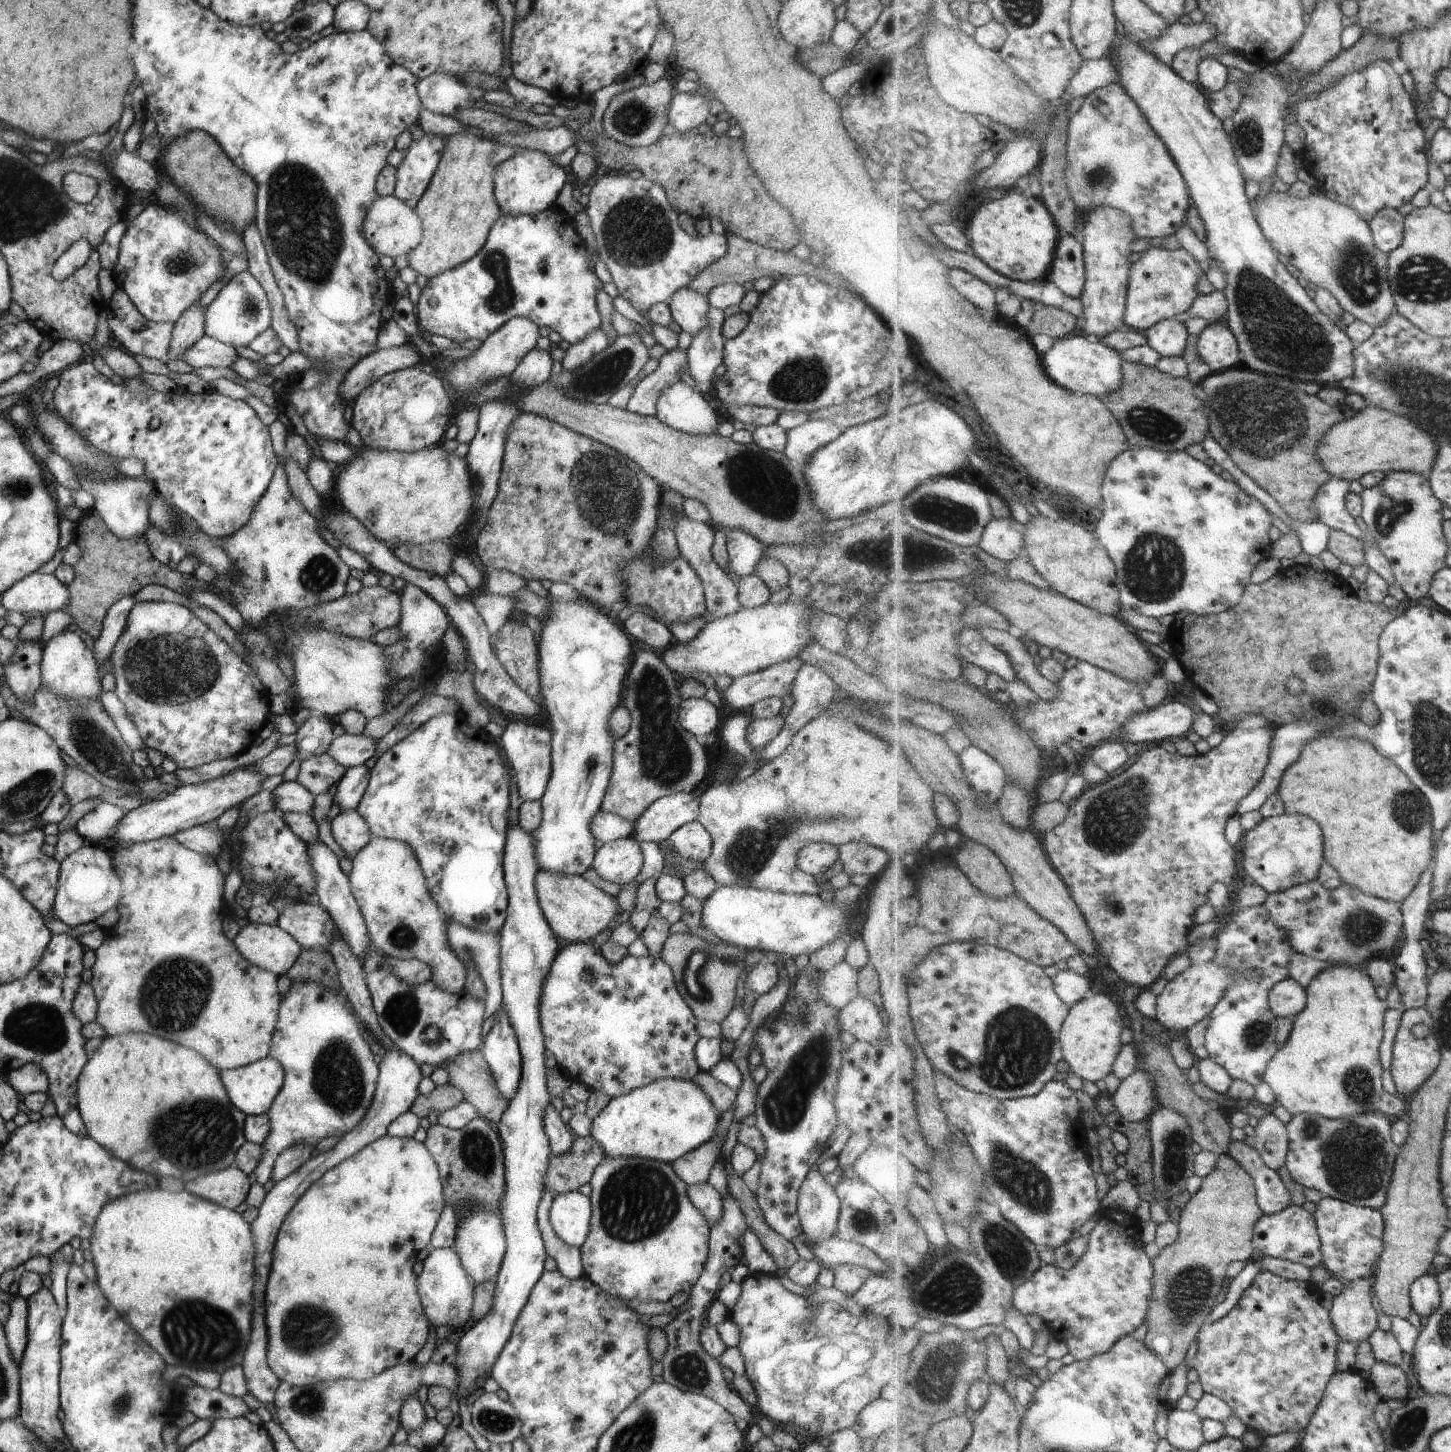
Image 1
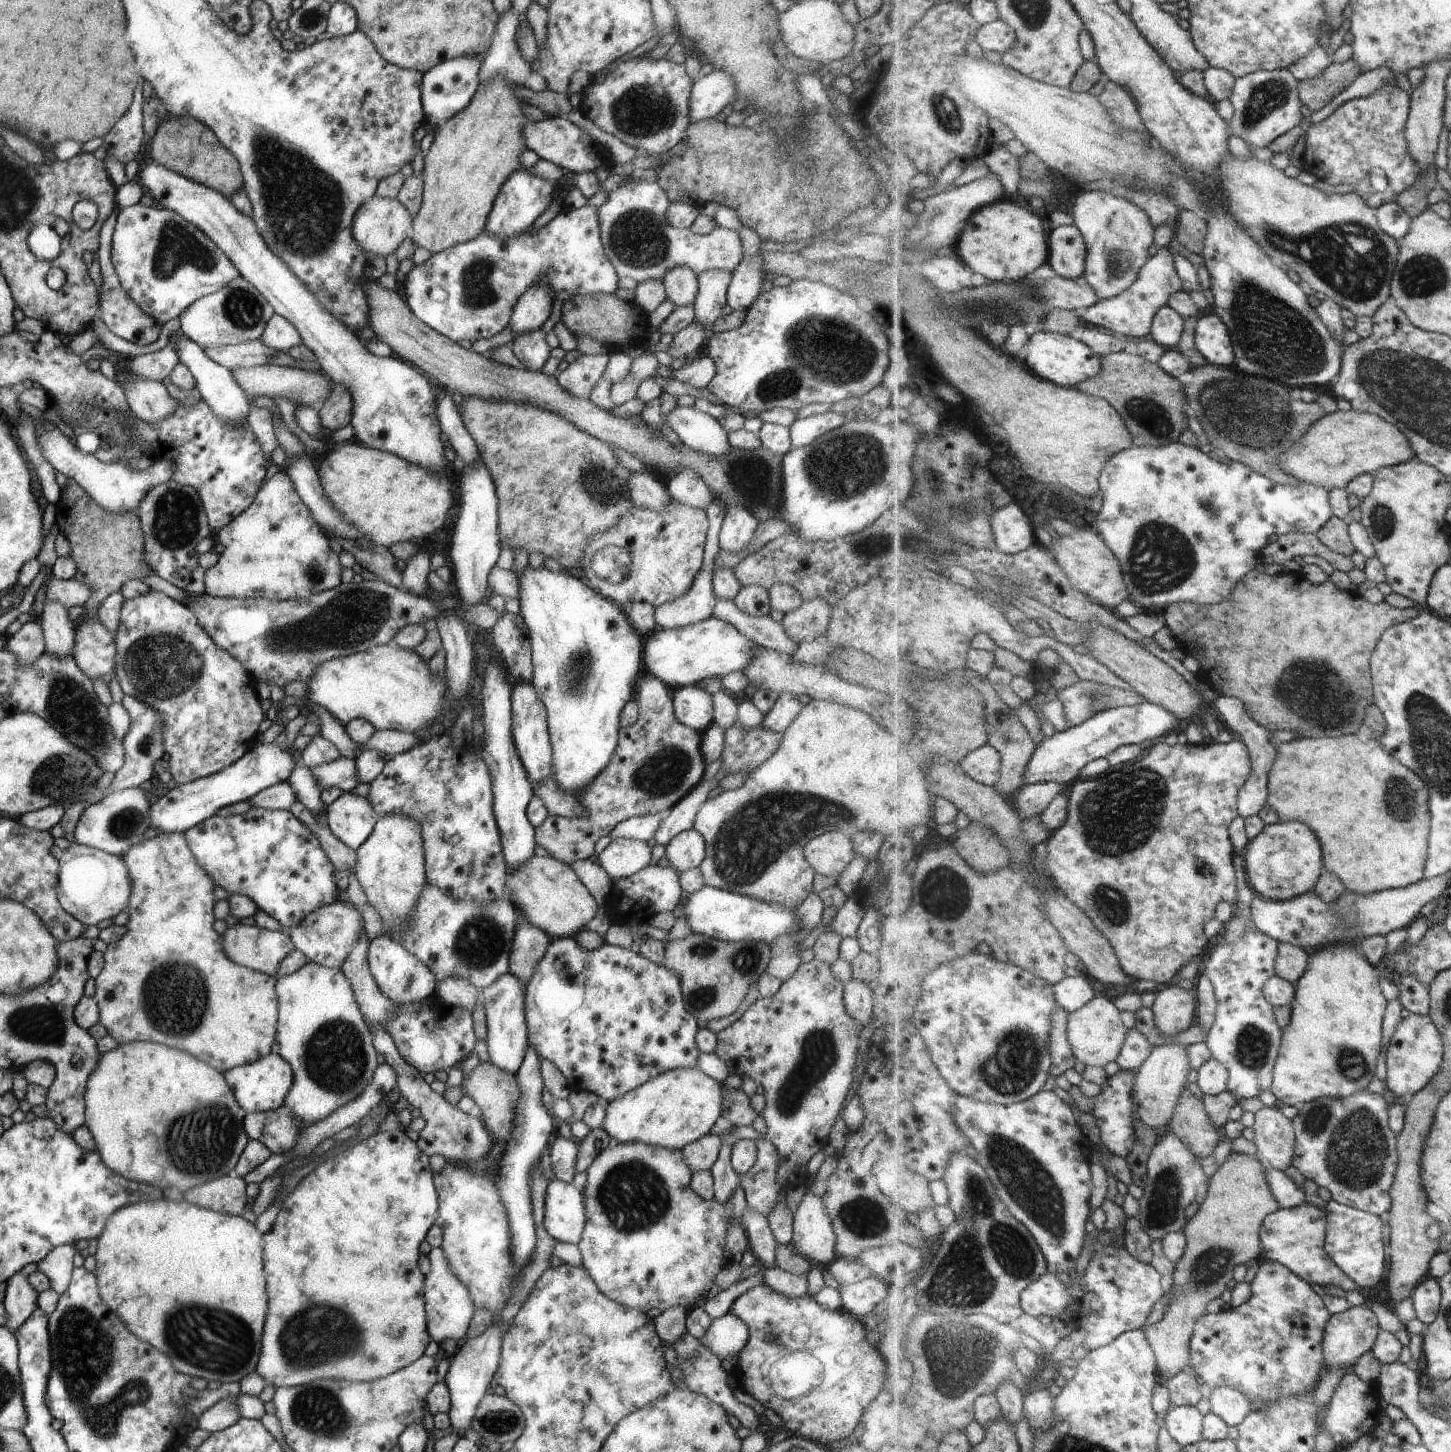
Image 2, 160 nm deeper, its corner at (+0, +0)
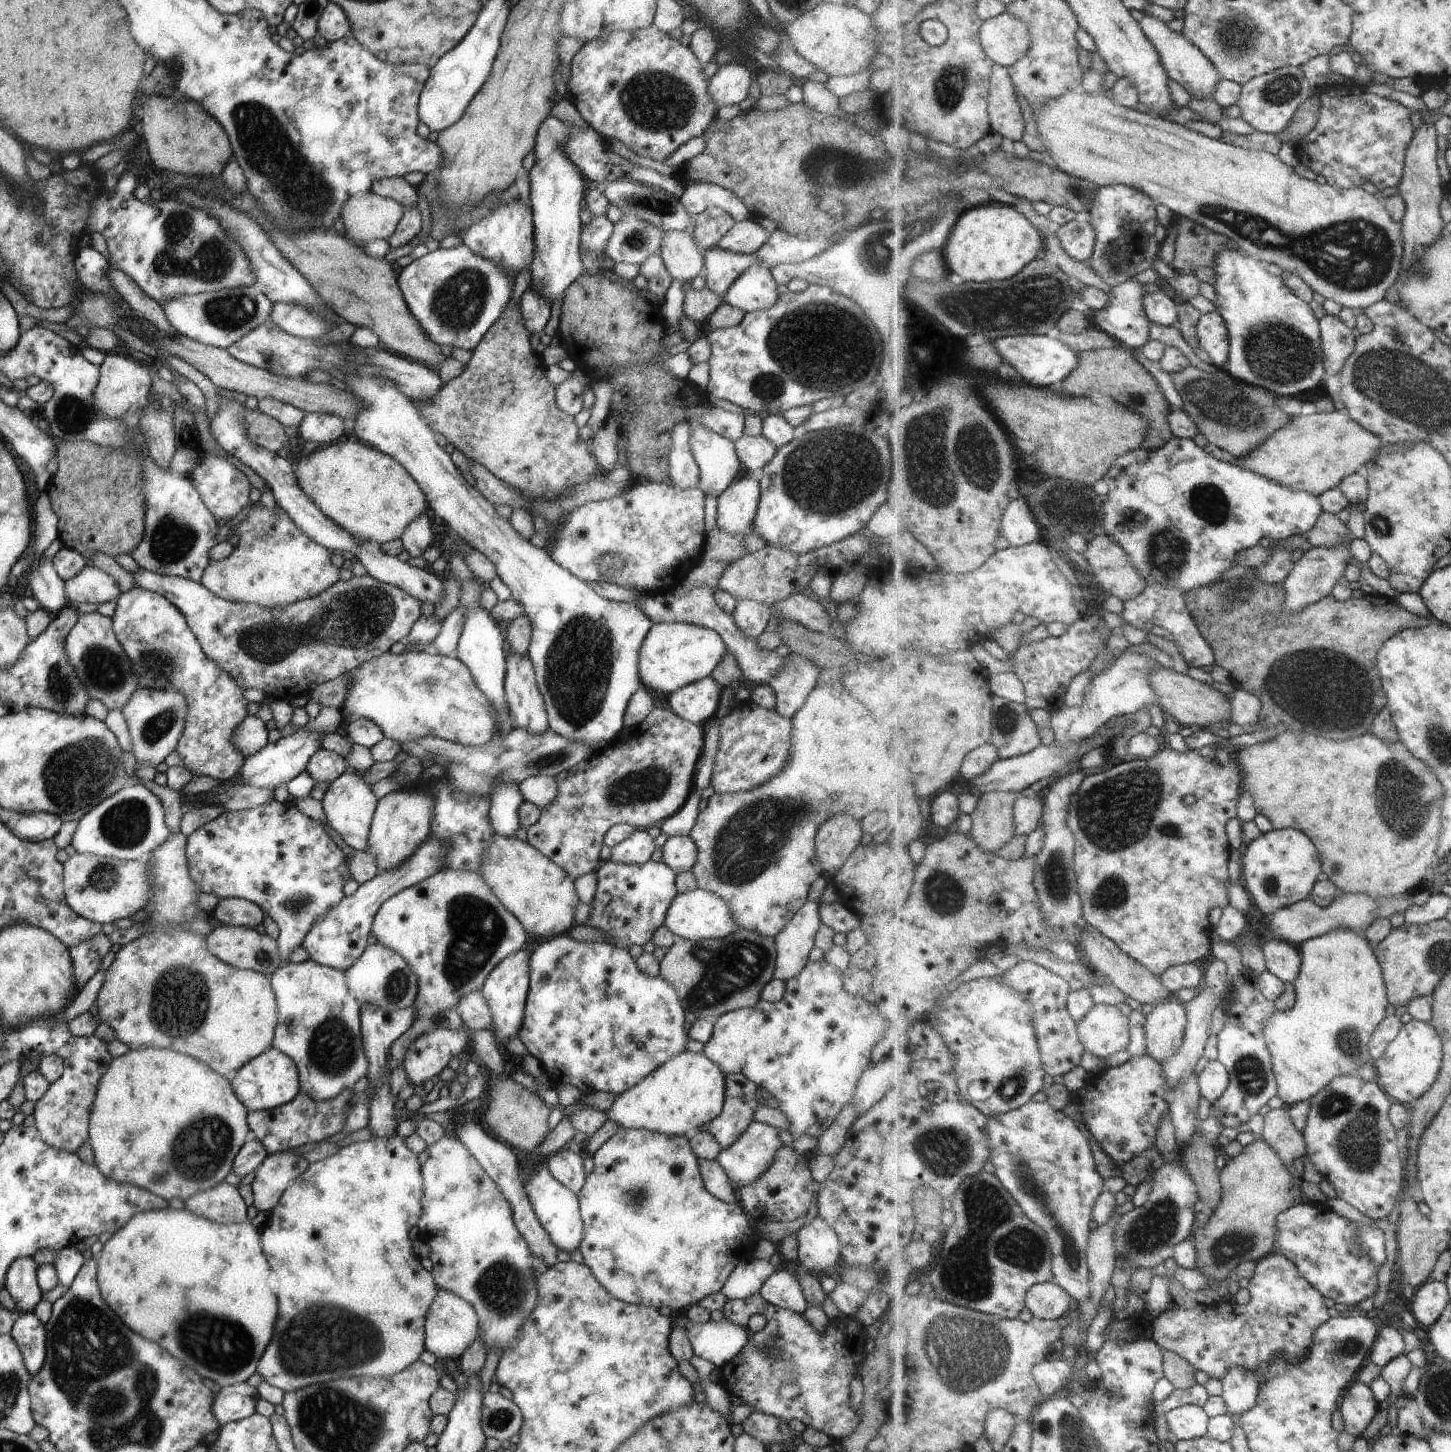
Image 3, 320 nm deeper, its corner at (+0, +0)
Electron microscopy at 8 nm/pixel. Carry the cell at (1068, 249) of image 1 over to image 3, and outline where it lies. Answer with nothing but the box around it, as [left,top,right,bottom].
[1055,220,1097,262]

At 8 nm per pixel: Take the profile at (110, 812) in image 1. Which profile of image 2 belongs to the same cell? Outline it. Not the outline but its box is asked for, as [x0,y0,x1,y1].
[72,786,151,857]

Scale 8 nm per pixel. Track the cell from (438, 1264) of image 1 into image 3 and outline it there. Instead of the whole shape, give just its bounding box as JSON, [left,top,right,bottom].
[424,1287,478,1361]

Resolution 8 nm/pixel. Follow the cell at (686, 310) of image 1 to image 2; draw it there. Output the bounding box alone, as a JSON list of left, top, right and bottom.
[662,266,697,308]

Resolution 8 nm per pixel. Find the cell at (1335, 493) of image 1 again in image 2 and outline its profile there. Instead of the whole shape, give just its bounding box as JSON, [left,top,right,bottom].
[1097,441,1335,611]

